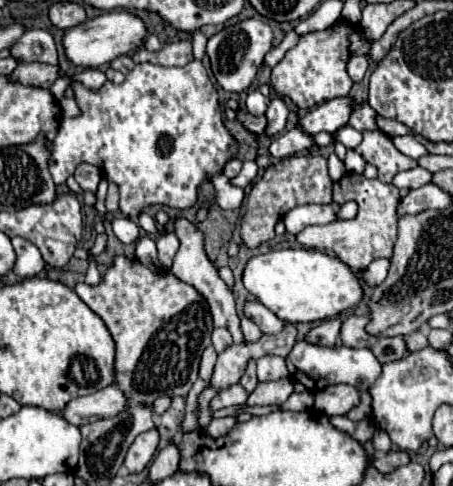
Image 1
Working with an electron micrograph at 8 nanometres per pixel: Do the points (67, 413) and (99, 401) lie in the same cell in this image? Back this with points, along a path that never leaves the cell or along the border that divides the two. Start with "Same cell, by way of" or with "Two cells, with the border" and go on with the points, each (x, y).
Same cell, by way of (86, 408)

